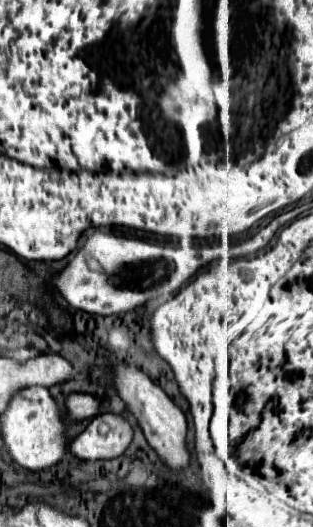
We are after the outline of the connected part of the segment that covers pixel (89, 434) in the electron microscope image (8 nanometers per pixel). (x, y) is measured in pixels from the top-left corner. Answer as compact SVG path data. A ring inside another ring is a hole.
M115 413L97 415L87 429L73 439L71 451L75 457L93 459L115 459L127 451L133 441L133 427L127 419Z

